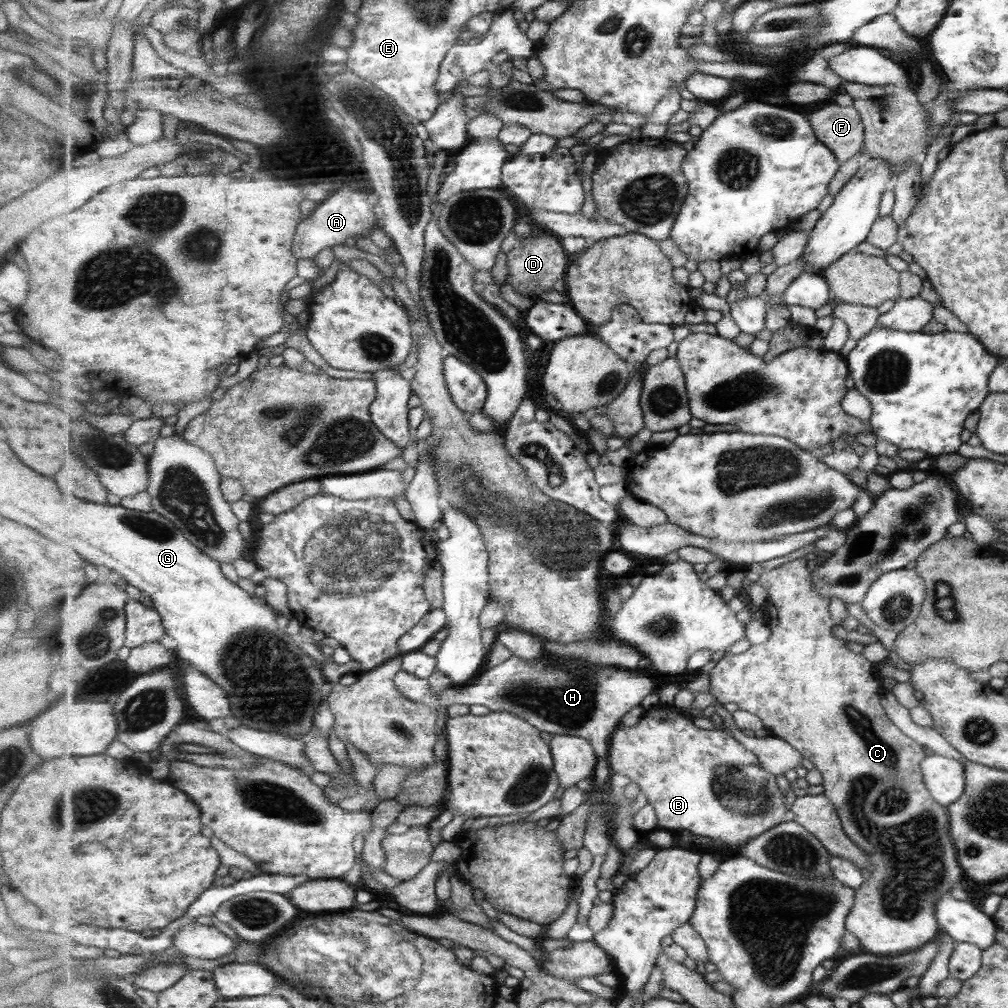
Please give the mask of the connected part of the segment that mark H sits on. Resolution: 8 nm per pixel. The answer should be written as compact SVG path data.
M547 652L541 653L536 659L524 659L513 655L509 660L495 668L486 669L469 686L455 688L452 685L445 688L441 694L433 694L429 679L421 679L399 670L394 679L398 690L414 702L422 703L431 709L445 709L455 704L465 704L469 707L475 705L487 706L491 711L507 712L526 719L527 722L538 727L542 732L551 735L574 735L585 738L591 742L598 755L598 766L595 772L593 792L596 792L596 804L584 838L584 846L594 857L591 868L580 878L579 888L582 895L576 899L578 913L575 922L585 925L591 911L595 908L593 900L599 896L599 876L604 858L607 856L611 844L610 825L610 780L612 779L612 766L610 765L610 742L614 733L622 726L622 720L628 713L640 706L642 700L654 691L649 677L637 676L639 672L630 672L616 666L598 666L593 662L588 666L585 674L575 674L564 665L561 657Z

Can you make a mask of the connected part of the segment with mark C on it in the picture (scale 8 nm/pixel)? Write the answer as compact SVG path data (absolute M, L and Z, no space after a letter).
M804 557L789 561L761 575L756 575L752 580L755 580L755 583L763 586L768 592L769 597L763 608L763 618L769 623L771 635L764 643L750 645L749 649L742 653L733 654L727 652L710 672L710 693L723 705L725 703L734 703L740 710L759 716L764 723L764 728L769 731L773 738L789 742L789 745L799 750L805 759L812 760L816 768L823 773L824 795L834 802L835 809L842 819L846 833L854 839L855 844L865 849L870 860L870 866L868 866L867 870L871 872L871 877L856 890L856 901L851 909L851 914L846 920L848 932L852 932L860 940L866 953L871 955L889 955L893 957L918 950L928 942L935 940L937 934L941 931L935 917L935 904L937 904L938 898L942 897L961 876L961 868L959 868L959 864L955 860L955 848L953 848L953 844L949 840L949 828L947 828L947 824L950 824L949 812L930 797L930 793L923 781L920 763L926 758L927 752L917 742L903 736L885 718L884 711L879 706L879 698L883 696L883 688L881 688L881 682L879 682L877 674L873 672L873 664L865 655L851 652L851 648L847 646L847 641L843 640L843 638L837 638L833 634L833 628L839 622L833 620L833 616L831 616L831 610L829 610L830 600L816 589L812 571L809 570L809 564L807 564Z

